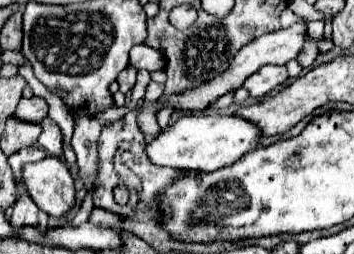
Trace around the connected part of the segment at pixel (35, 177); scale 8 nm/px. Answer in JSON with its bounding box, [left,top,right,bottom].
[23,157,75,217]

